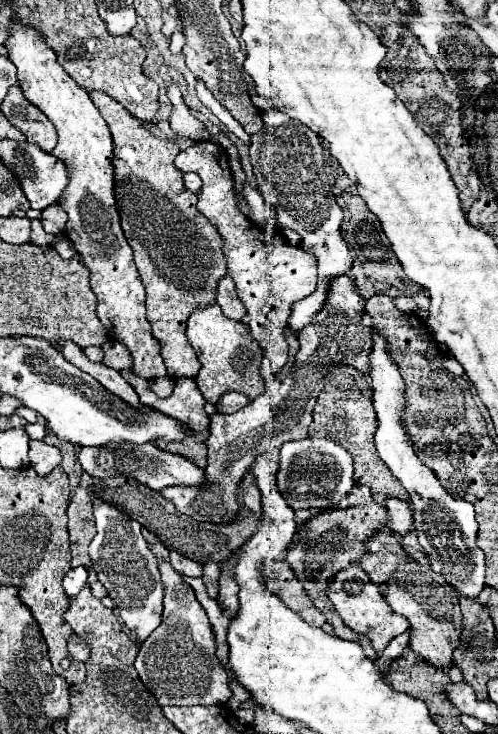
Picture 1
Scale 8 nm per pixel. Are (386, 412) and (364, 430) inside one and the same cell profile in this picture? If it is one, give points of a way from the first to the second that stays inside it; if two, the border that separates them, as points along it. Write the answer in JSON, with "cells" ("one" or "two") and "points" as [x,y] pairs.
{"cells":"two","points":[[368,377],[373,388],[372,400],[375,416],[377,417],[377,431],[374,439],[378,455],[390,468],[392,475],[400,481],[409,496]]}

